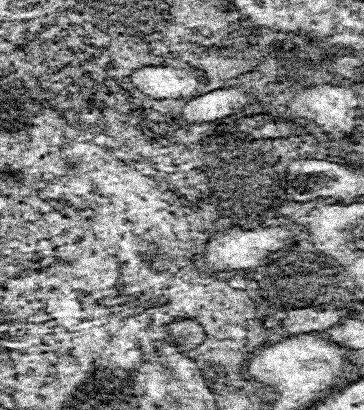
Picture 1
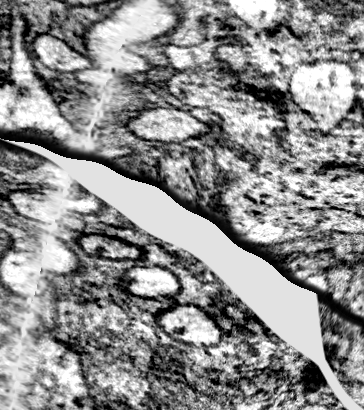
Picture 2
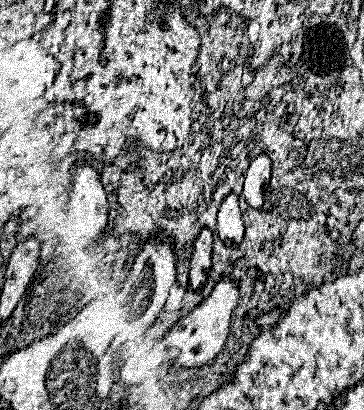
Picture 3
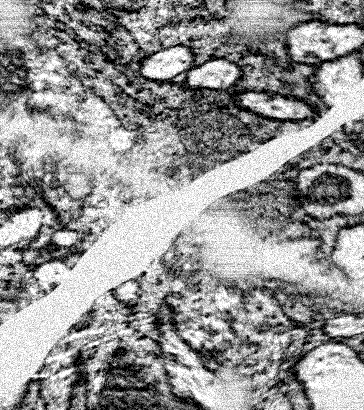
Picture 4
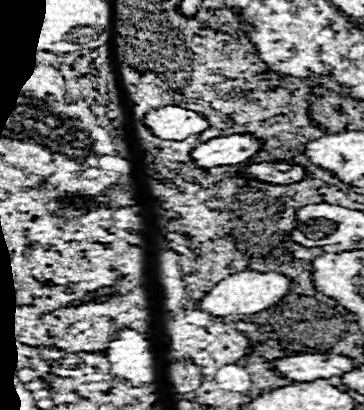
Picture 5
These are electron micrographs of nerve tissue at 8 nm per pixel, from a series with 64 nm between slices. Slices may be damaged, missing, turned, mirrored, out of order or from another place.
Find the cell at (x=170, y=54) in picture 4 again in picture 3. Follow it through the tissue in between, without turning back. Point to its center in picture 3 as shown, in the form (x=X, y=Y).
(x=258, y=173)

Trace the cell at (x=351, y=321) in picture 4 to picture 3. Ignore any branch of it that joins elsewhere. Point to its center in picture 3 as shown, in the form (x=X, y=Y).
(x=24, y=259)

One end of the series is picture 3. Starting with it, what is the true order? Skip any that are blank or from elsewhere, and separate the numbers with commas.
3, 2, 5, 1, 4

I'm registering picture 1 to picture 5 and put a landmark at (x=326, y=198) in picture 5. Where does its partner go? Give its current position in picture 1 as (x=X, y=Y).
(x=301, y=152)

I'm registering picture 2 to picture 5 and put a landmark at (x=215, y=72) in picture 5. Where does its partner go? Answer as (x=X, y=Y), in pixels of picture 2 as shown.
(x=125, y=364)

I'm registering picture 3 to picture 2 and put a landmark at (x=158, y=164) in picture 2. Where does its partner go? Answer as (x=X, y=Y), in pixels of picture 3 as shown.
(x=134, y=232)

